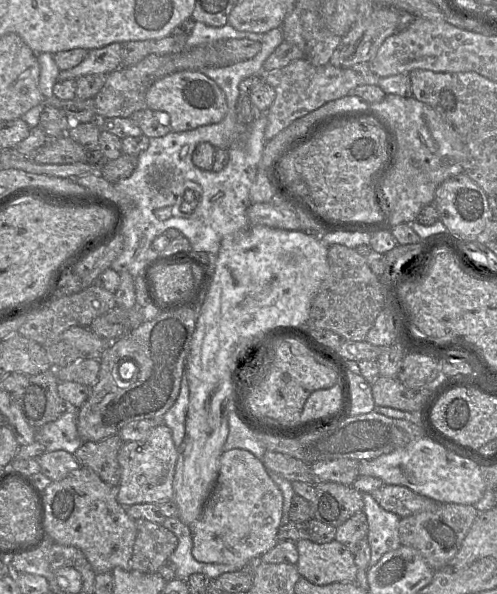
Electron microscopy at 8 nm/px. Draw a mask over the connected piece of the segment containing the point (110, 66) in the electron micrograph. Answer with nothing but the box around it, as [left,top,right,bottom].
[58,42,122,81]

